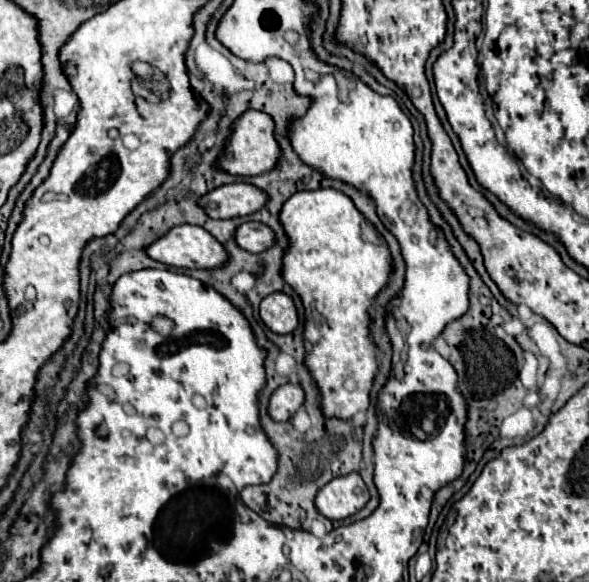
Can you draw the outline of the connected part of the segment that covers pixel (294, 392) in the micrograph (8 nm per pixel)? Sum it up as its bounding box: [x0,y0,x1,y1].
[267,382,303,422]

